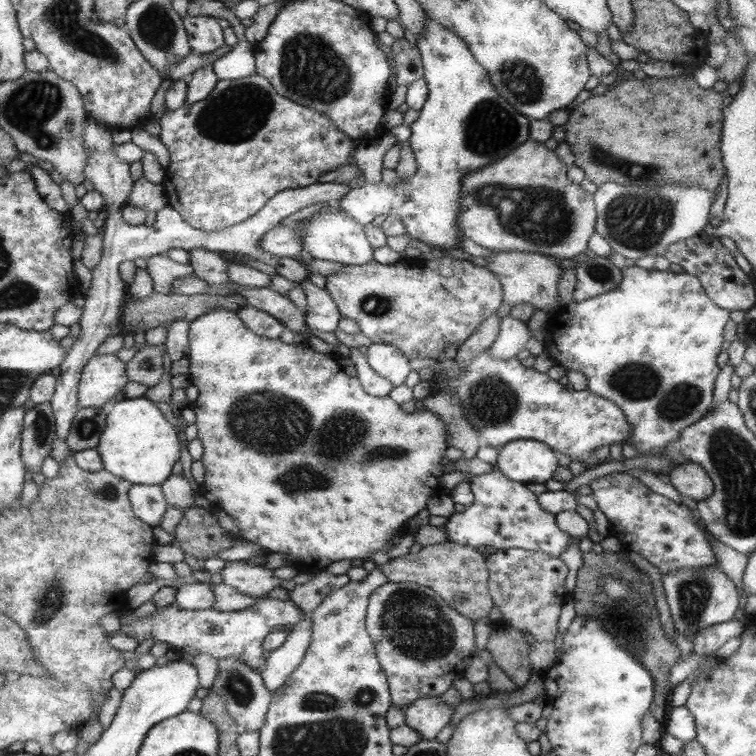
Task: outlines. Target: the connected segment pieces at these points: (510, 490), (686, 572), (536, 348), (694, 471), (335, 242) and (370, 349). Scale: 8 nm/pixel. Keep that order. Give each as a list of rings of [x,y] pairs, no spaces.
[[[497,470],[489,474],[472,476],[469,488],[473,494],[471,505],[461,512],[453,512],[443,524],[446,542],[473,548],[483,546],[496,550],[521,548],[541,552],[558,558],[570,546],[570,537],[555,523],[555,515],[539,505],[538,497],[527,490],[525,484],[512,482]]]
[[[717,564],[703,566],[697,570],[695,568],[673,570],[667,574],[661,574],[661,582],[674,630],[683,634],[690,643],[693,642],[699,629],[730,621],[733,619],[733,612],[739,608],[739,594],[735,590],[735,584],[729,582],[717,570]]]
[[[511,315],[500,320],[497,338],[489,346],[489,354],[497,360],[519,357],[521,351],[527,351],[534,357],[545,351],[543,341],[531,337],[526,325]]]
[[[694,462],[673,467],[667,475],[673,488],[691,500],[705,500],[714,492],[711,478]]]
[[[329,203],[319,212],[310,217],[294,222],[295,231],[301,239],[303,253],[309,253],[311,258],[317,260],[329,260],[339,264],[361,266],[373,261],[371,255],[373,247],[366,238],[365,230],[359,222],[355,222],[349,215],[345,215],[338,207]]]
[[[371,343],[367,347],[366,361],[377,375],[387,379],[393,387],[404,384],[403,380],[409,374],[407,358],[399,354],[398,347],[387,343]]]

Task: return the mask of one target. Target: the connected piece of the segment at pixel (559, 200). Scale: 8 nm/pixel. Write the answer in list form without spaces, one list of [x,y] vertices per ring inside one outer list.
[[[527,140],[522,145],[517,146],[507,156],[499,158],[497,162],[491,162],[482,169],[475,170],[469,174],[465,174],[461,182],[460,212],[457,215],[457,229],[461,234],[471,239],[477,246],[487,248],[487,250],[525,250],[534,251],[537,254],[547,254],[551,258],[573,258],[577,254],[581,254],[587,249],[590,236],[594,233],[595,221],[597,220],[597,212],[595,211],[594,194],[589,194],[581,189],[579,185],[571,183],[565,175],[568,166],[557,157],[553,150],[547,149],[543,143]]]

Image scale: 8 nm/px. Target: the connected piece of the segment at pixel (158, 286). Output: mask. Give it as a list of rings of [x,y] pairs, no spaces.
[[[167,254],[147,257],[147,274],[152,280],[152,290],[157,294],[169,294],[169,283],[177,277],[193,275],[191,265],[173,262]]]

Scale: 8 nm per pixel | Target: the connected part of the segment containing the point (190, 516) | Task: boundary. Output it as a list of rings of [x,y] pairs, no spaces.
[[[195,506],[183,512],[183,517],[175,527],[175,538],[181,551],[195,559],[216,558],[217,553],[230,548],[235,540],[229,533],[219,527],[212,511]]]

